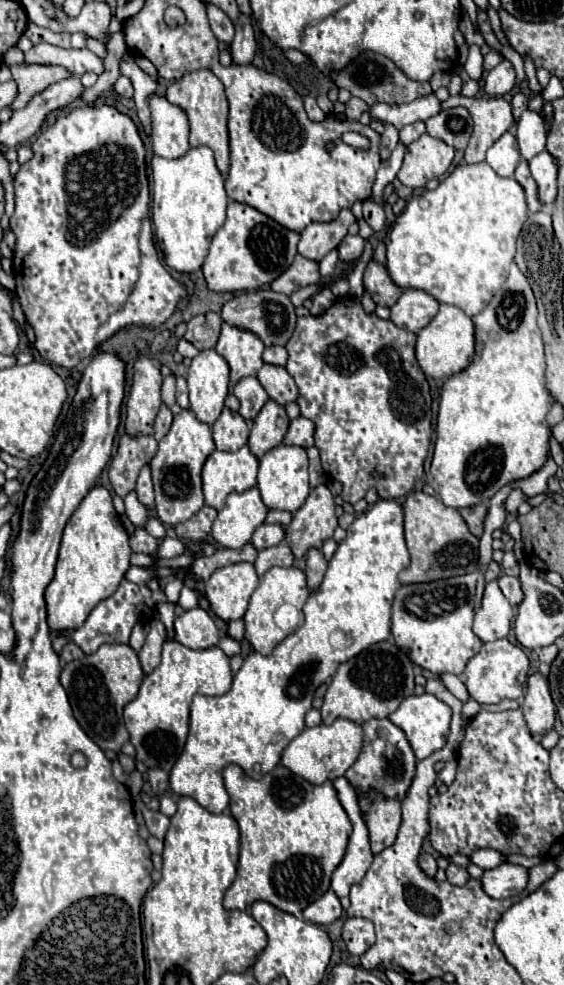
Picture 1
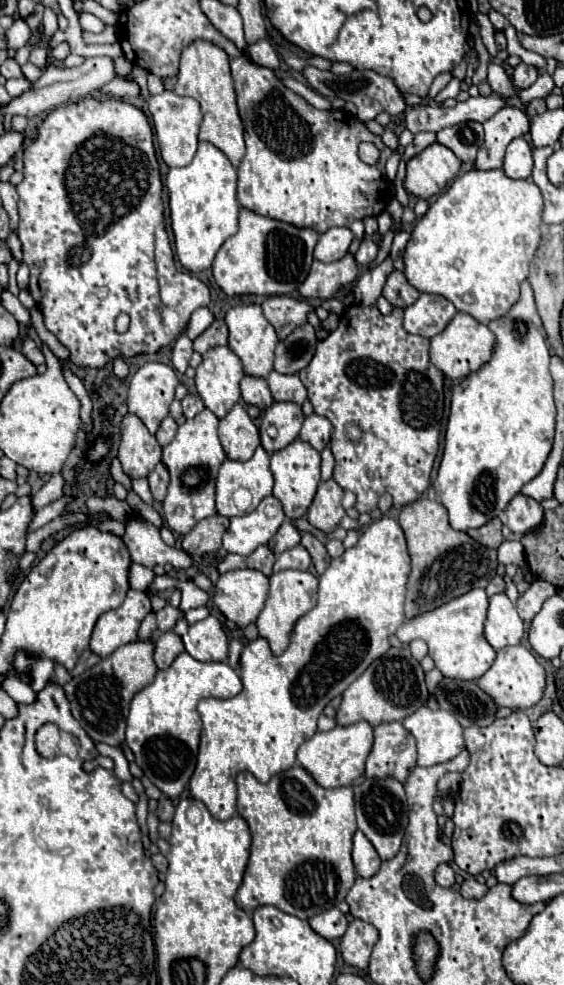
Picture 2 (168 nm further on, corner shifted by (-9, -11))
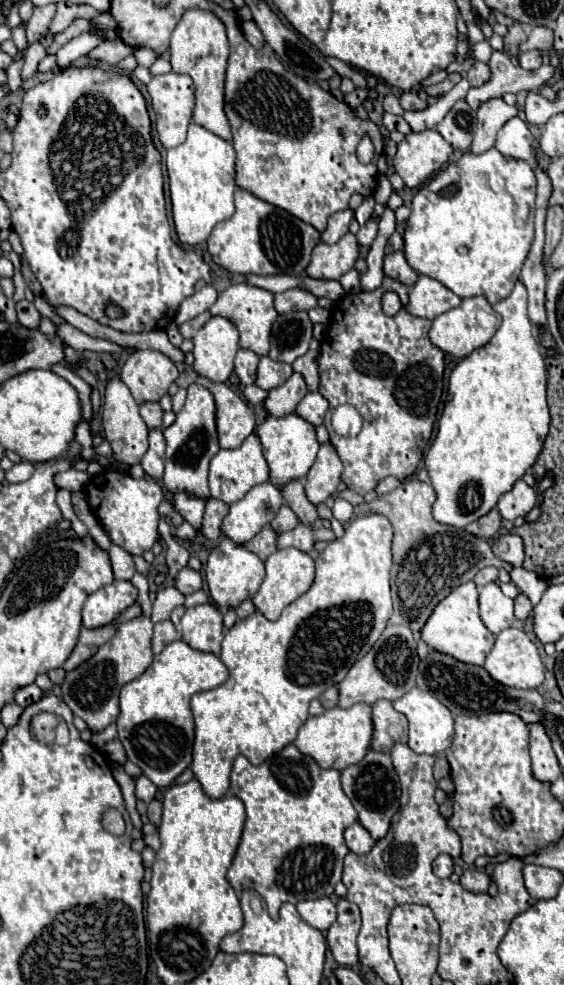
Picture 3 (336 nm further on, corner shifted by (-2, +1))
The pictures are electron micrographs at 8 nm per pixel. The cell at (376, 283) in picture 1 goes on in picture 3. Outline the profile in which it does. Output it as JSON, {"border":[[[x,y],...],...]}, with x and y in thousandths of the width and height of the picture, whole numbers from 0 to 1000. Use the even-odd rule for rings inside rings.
{"border":[[[709,254],[695,256],[681,262],[681,276],[684,276],[684,280],[695,280],[695,282],[709,284],[713,288],[727,288],[727,290],[741,284],[741,276],[723,270],[716,256],[709,256]]]}

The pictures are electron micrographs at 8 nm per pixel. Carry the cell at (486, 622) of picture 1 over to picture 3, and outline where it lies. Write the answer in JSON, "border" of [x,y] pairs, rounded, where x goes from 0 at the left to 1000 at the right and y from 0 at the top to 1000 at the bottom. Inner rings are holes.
{"border":[[[869,591],[851,597],[851,627],[872,644],[908,636],[911,609],[890,603],[883,591]]]}

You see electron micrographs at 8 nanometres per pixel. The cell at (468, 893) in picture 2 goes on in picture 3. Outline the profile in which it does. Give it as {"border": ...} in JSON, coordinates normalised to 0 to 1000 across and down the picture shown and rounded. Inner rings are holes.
{"border":[[[826,883],[816,891],[816,897],[833,906],[862,906],[869,897],[869,889],[851,883]]]}

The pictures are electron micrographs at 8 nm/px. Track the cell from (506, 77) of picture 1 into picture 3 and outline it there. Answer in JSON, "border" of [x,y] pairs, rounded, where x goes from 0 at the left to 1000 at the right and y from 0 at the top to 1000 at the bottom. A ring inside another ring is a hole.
{"border":[[[940,51],[940,53],[926,53],[918,55],[918,65],[933,71],[950,71],[961,65],[961,53],[957,51]]]}

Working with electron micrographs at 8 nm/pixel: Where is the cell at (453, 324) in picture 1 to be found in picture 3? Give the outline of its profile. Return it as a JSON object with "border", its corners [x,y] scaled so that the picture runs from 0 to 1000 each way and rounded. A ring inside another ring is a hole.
{"border":[[[858,301],[823,303],[812,313],[801,313],[766,325],[762,345],[784,357],[823,363],[833,357],[855,353],[876,341],[876,337],[883,335],[883,329],[887,329],[887,321],[883,321],[883,317],[876,317],[876,313],[865,309],[865,305]]]}

